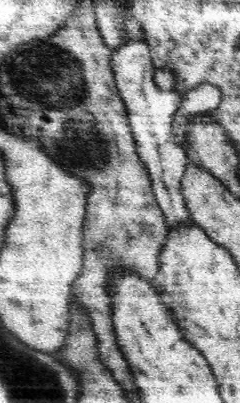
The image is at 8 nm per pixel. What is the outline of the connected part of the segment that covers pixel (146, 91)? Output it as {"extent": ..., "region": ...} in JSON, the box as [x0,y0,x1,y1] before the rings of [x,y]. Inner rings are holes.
{"extent":[111,38,192,231],"region":[[[144,38],[129,40],[125,45],[113,50],[111,65],[119,95],[127,107],[138,156],[148,169],[155,199],[165,218],[165,226],[168,231],[173,231],[179,224],[192,220],[180,190],[181,178],[189,159],[186,151],[175,142],[171,124],[184,97],[181,92],[166,92],[155,84],[153,77],[156,69],[150,53],[149,44]]]}

